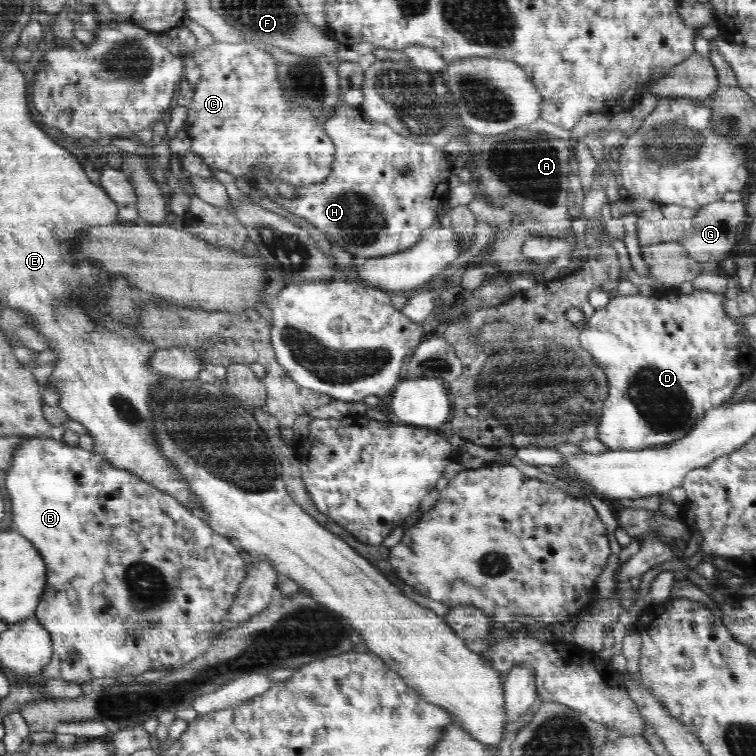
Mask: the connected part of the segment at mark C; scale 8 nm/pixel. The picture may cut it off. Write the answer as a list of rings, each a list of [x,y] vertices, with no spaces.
[[[212,42],[208,48],[185,52],[200,67],[202,78],[194,88],[192,102],[184,130],[191,140],[192,152],[202,157],[211,168],[224,170],[235,178],[250,177],[249,170],[259,170],[267,181],[265,170],[295,187],[324,182],[332,170],[335,146],[324,132],[323,119],[312,116],[312,111],[290,104],[284,97],[278,71],[271,54],[253,44],[224,44]]]

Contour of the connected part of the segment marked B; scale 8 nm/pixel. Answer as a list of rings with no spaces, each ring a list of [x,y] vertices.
[[[31,437],[22,442],[12,455],[10,466],[5,473],[4,486],[8,492],[10,504],[12,504],[14,528],[22,536],[32,540],[32,544],[36,546],[36,550],[46,562],[47,584],[42,592],[42,598],[36,606],[36,612],[34,612],[34,617],[44,625],[44,629],[50,632],[52,639],[52,658],[44,666],[41,672],[42,676],[48,680],[60,678],[82,685],[94,678],[116,678],[120,674],[136,677],[148,670],[178,668],[194,658],[202,656],[211,649],[211,646],[222,634],[226,634],[231,629],[226,627],[218,631],[216,628],[222,628],[222,622],[226,620],[226,614],[228,614],[230,606],[234,604],[236,593],[240,591],[242,582],[248,574],[239,548],[228,539],[216,534],[209,528],[204,518],[197,517],[172,495],[156,489],[154,485],[136,477],[132,472],[116,468],[112,463],[108,463],[108,459],[104,459],[104,456],[98,455],[92,450],[68,446],[68,444],[52,438]]]

